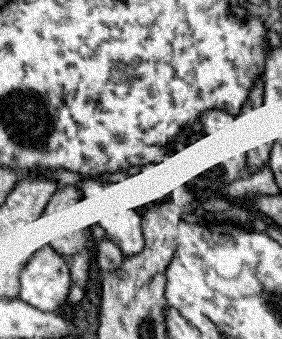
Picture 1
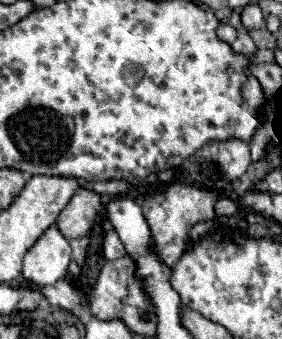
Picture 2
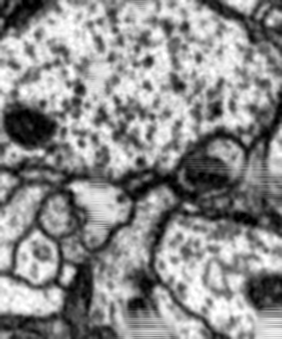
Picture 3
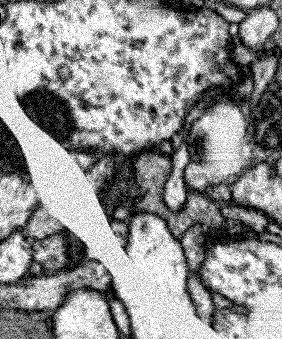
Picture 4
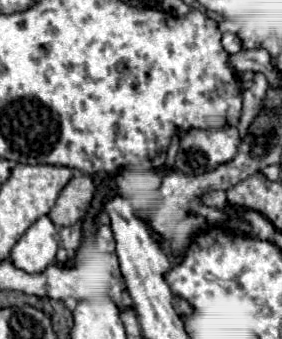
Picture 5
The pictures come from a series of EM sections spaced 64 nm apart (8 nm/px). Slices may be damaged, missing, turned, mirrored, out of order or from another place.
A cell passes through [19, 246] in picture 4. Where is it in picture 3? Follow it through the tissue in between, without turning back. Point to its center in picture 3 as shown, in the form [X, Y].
[37, 260]

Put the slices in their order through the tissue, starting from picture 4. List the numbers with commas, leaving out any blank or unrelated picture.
4, 5, 2, 1, 3

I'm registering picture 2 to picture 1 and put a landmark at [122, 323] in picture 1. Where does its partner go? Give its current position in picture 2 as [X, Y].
[121, 307]

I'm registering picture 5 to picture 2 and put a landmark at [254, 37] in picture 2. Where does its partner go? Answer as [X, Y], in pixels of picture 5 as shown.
[265, 44]

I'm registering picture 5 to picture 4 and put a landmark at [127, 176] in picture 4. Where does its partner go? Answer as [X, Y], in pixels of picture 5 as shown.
[111, 187]

